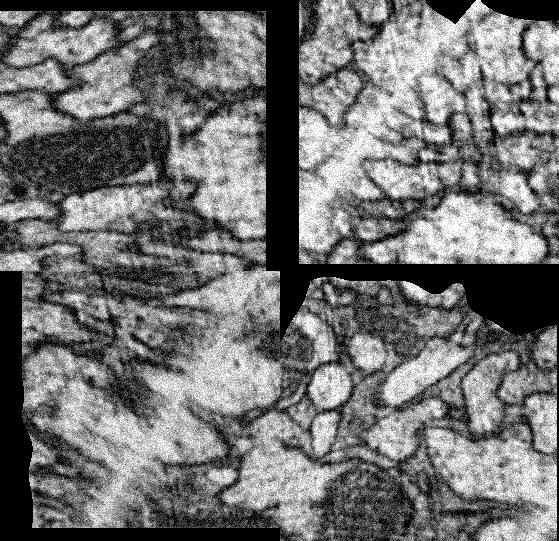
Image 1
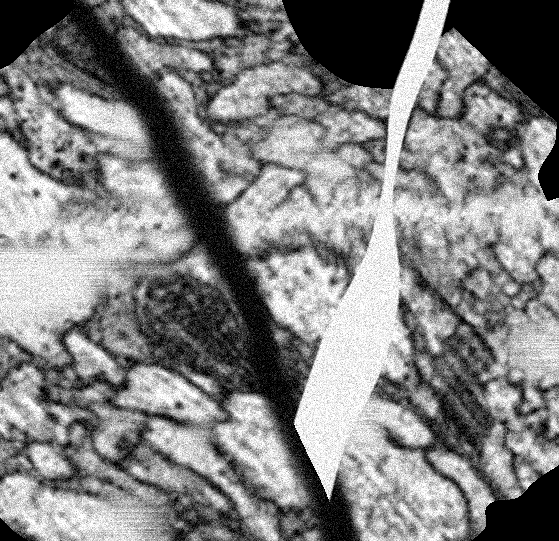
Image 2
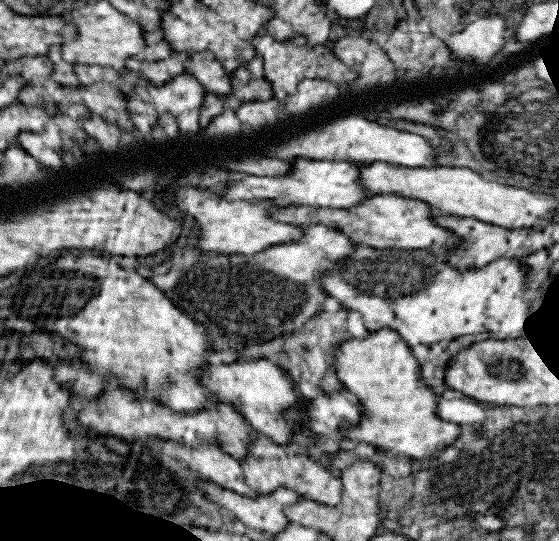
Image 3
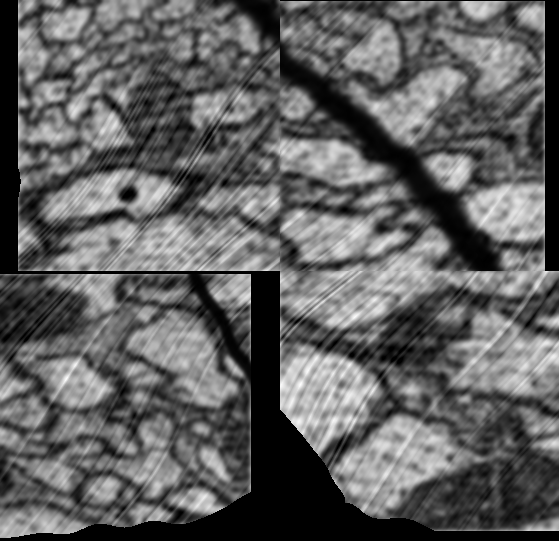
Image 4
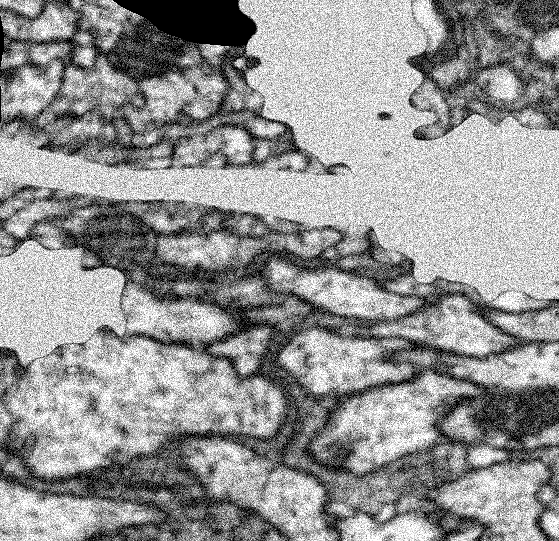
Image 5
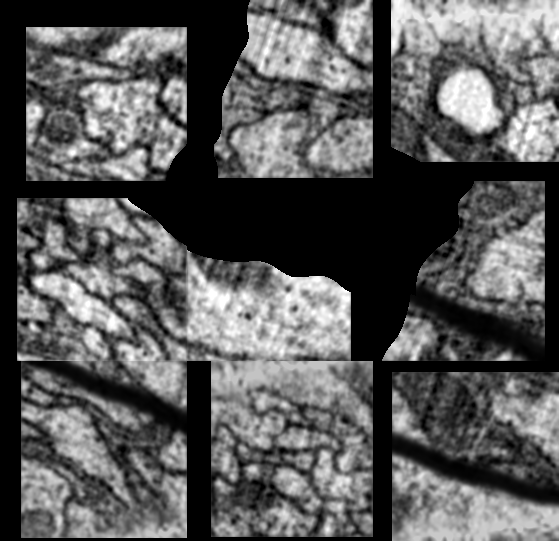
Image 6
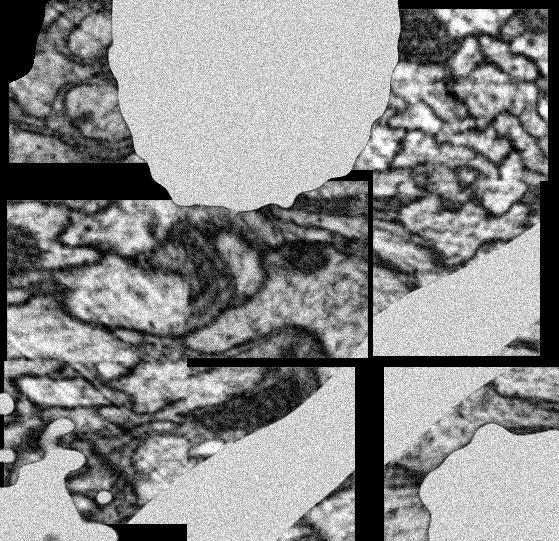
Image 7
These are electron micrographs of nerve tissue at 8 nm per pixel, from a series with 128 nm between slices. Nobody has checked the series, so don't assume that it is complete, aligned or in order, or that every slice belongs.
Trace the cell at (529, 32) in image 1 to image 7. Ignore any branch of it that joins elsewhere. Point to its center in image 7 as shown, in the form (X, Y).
(487, 92)

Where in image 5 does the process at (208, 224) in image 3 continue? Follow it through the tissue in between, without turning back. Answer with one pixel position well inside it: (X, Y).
(321, 364)

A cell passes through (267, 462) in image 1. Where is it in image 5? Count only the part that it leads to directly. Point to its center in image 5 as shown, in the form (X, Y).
(504, 496)

